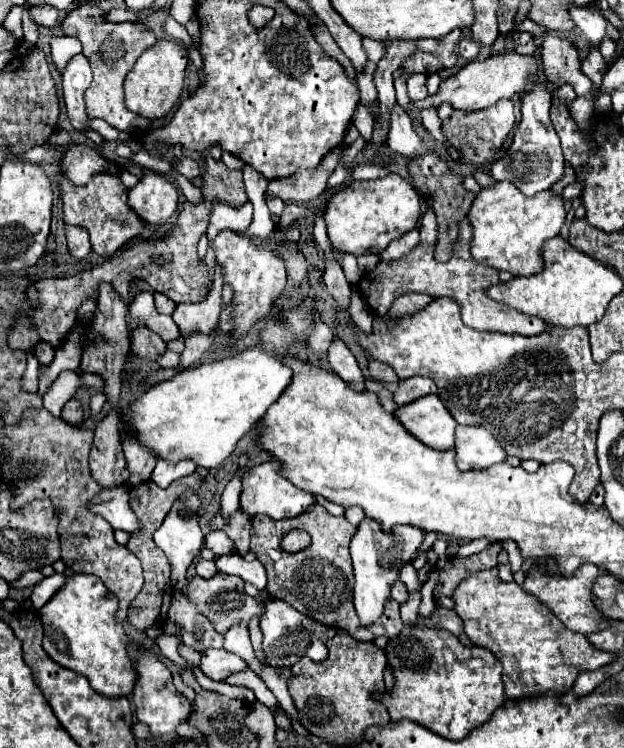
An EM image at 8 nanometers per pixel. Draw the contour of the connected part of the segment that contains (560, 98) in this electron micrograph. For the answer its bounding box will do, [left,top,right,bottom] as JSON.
[552,85,577,104]

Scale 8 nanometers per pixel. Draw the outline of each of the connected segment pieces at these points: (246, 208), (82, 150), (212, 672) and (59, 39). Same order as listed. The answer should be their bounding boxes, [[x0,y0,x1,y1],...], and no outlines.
[[207,202,253,242],[61,146,107,184],[201,650,247,680],[51,36,81,72]]

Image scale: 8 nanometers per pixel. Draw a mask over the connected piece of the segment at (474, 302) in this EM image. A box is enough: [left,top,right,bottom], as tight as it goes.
[359,208,555,336]

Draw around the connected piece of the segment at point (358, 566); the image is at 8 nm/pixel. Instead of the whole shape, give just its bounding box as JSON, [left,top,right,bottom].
[351,518,423,626]

